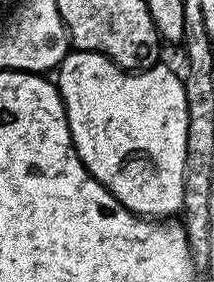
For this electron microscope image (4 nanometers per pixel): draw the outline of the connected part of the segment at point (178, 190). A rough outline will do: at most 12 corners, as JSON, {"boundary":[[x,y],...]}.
{"boundary":[[73,49],[77,156],[136,215],[184,205],[188,107],[164,65]]}

